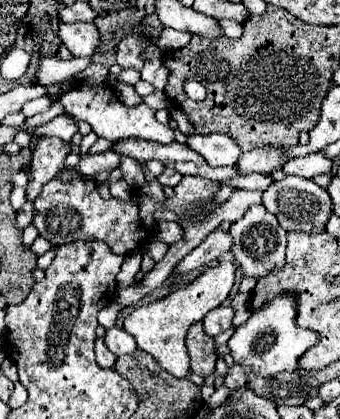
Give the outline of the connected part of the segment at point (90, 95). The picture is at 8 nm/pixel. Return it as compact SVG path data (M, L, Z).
M107 82L95 84L95 86L75 84L67 92L63 92L57 100L63 104L63 110L67 114L73 114L79 122L87 122L97 136L107 138L111 142L121 140L121 138L143 138L143 140L153 140L153 142L161 142L161 144L173 142L173 130L169 126L163 126L157 122L155 110L151 110L145 102L141 102L139 106L125 106L117 98L113 86Z

